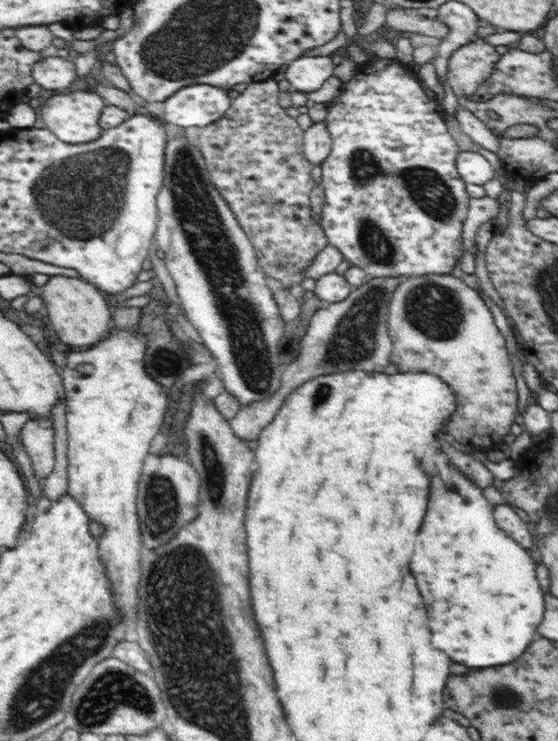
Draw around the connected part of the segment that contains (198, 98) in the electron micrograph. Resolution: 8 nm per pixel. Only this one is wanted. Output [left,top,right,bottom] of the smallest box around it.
[164,84,232,133]

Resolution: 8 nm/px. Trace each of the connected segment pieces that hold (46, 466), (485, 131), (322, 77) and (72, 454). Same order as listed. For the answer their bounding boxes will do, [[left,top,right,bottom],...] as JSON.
[[20,419,54,479],[455,105,500,153],[285,56,335,93],[59,327,168,618]]

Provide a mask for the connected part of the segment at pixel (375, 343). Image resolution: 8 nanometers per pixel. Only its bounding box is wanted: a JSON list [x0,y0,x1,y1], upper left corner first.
[228,277,399,442]

